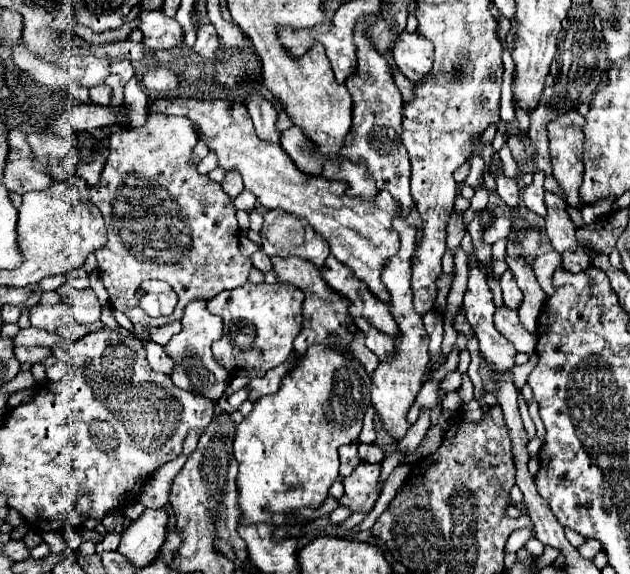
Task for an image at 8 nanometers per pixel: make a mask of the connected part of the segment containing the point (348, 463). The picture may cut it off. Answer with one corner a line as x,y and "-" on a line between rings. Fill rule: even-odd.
343,445
339,449
339,457
341,457
341,477
351,475
351,471
355,469
355,465
361,461
357,455
357,445

